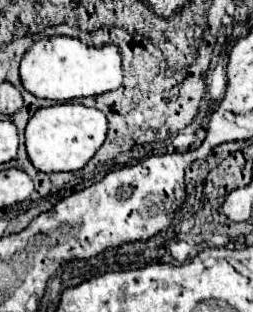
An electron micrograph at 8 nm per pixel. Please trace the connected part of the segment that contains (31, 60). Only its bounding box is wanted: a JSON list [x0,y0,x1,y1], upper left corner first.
[19,37,121,101]

